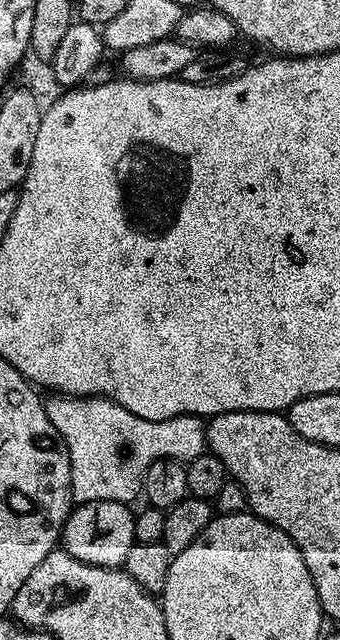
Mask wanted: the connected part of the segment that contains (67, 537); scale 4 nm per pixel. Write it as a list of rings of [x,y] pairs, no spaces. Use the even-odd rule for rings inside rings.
[[[112,500],[89,502],[72,507],[70,516],[63,523],[61,547],[73,558],[102,568],[123,568],[135,539],[135,512],[128,505]]]

